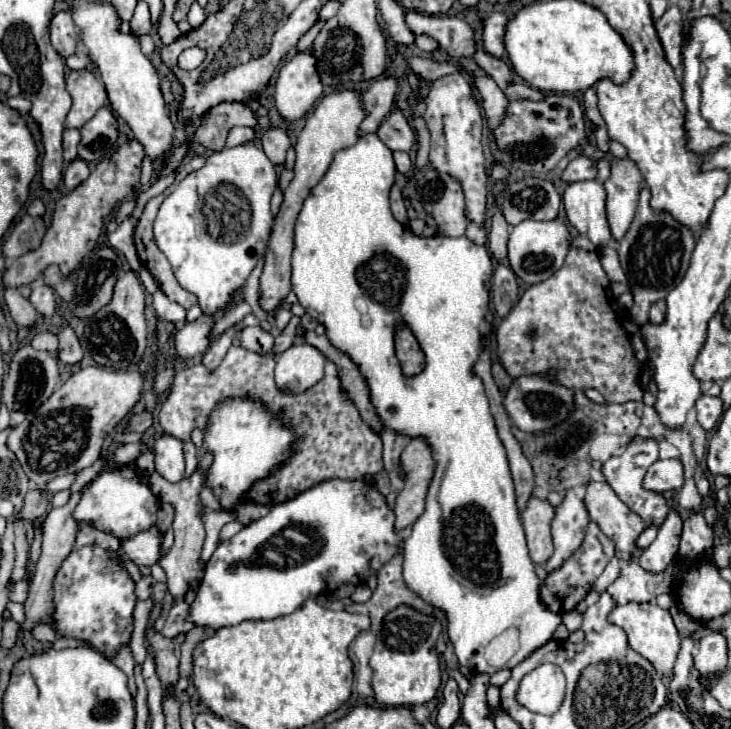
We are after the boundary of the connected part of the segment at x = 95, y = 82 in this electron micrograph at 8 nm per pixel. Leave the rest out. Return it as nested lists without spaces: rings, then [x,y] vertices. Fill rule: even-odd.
[[[89,70],[71,72],[67,76],[67,90],[73,98],[71,112],[67,114],[65,120],[67,128],[81,128],[107,102],[107,92],[103,82]]]

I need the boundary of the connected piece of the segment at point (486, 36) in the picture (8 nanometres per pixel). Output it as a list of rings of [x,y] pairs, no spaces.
[[[493,12],[483,26],[483,46],[491,56],[505,56],[503,34],[509,18],[503,12]]]

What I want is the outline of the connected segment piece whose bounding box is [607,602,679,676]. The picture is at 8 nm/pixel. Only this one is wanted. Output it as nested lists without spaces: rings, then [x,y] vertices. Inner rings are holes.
[[[629,602],[623,606],[615,606],[607,620],[627,632],[631,648],[635,652],[639,652],[643,658],[647,658],[659,674],[671,676],[671,668],[673,668],[673,662],[679,652],[679,634],[675,630],[675,624],[673,624],[671,614],[667,610],[663,610],[651,602],[641,602],[641,604]]]

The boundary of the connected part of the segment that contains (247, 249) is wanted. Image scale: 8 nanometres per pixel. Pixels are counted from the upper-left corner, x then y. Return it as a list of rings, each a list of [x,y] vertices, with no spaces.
[[[247,142],[247,144],[213,152],[207,158],[205,166],[191,172],[185,180],[181,180],[179,186],[173,190],[173,194],[167,196],[165,202],[161,204],[153,226],[157,248],[171,262],[177,282],[185,290],[197,296],[199,306],[203,308],[205,314],[213,314],[219,308],[227,306],[231,294],[235,290],[241,290],[247,276],[255,268],[259,256],[265,252],[271,224],[273,224],[269,202],[275,188],[277,188],[275,166],[263,154],[261,148]]]

